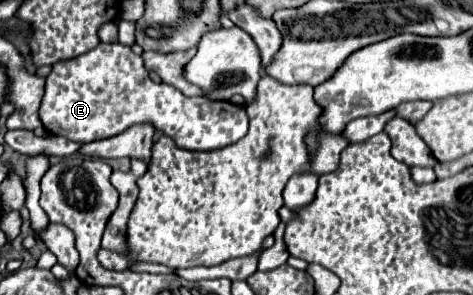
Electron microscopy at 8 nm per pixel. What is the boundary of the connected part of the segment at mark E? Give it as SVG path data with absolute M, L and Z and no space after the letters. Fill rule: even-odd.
M100 42L94 50L90 50L90 52L86 52L86 54L80 54L80 56L76 56L76 58L66 60L66 62L56 62L56 64L52 64L52 72L50 72L48 78L46 78L46 94L44 94L42 104L40 104L40 120L42 120L44 128L48 130L48 134L64 136L64 138L68 138L68 140L72 140L72 142L80 142L80 144L94 142L94 140L100 140L100 138L112 138L112 136L116 136L116 134L122 134L124 130L128 130L128 128L134 126L134 124L152 124L152 126L154 126L156 130L160 130L164 136L170 136L170 138L176 142L178 148L192 150L192 152L200 152L200 150L218 150L218 148L230 146L230 144L238 142L240 138L244 138L246 132L248 132L248 116L246 116L244 106L236 106L236 104L232 104L232 102L208 102L206 98L200 98L200 96L188 98L188 96L184 96L180 90L176 90L176 88L170 86L170 84L164 84L164 82L156 84L156 82L148 76L148 70L144 68L142 58L140 58L138 54L134 54L134 52L130 50L130 46L124 46L124 44L120 44L120 42L116 42L116 44L104 44L104 42Z

